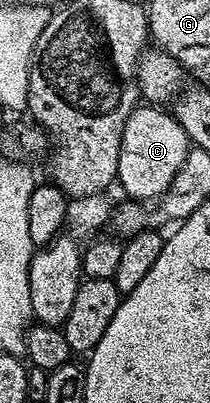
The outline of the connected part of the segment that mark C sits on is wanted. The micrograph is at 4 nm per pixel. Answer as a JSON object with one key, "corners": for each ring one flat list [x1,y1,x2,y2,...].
{"corners":[[140,104,134,112,127,117,127,123,121,136,121,156,117,160,117,172,119,173,118,185,123,185,123,190,131,200,158,200,167,193,167,189,173,184,181,164,185,164,185,156,189,149,189,139,185,128,175,119,174,113,165,111,155,104]]}

